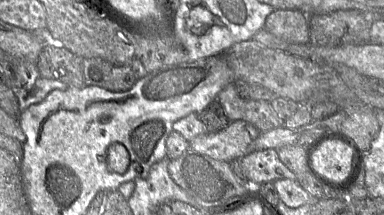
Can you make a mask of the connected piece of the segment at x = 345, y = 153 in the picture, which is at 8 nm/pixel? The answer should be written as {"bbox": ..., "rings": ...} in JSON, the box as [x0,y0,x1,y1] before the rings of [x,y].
{"bbox":[311,140,352,184],"rings":[[[328,140],[311,154],[313,170],[335,183],[341,184],[348,175],[352,149],[339,140]]]}

